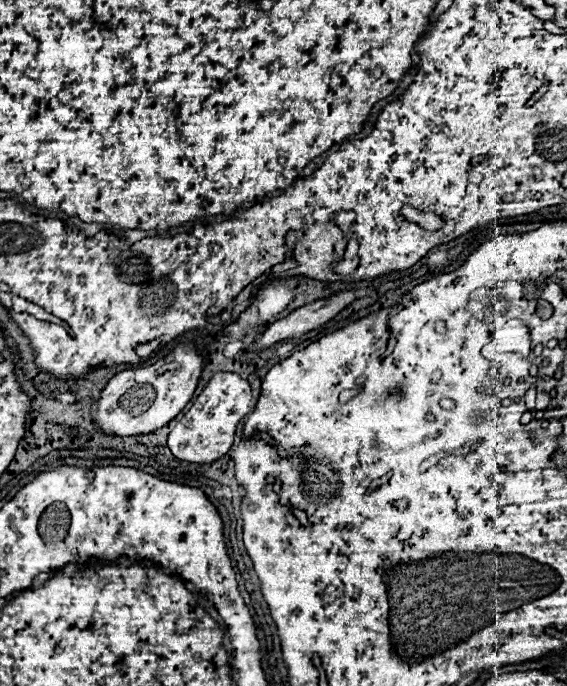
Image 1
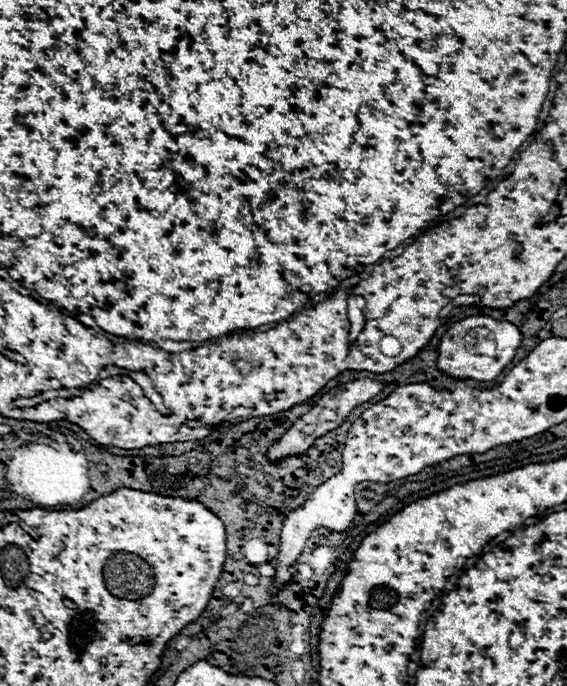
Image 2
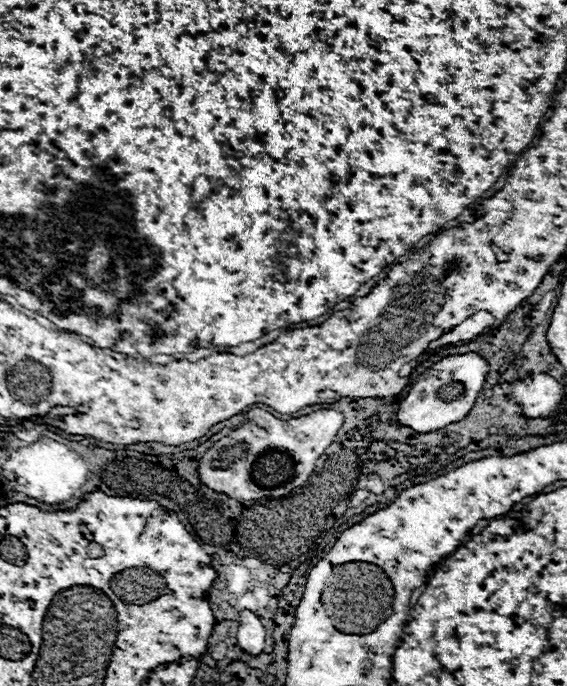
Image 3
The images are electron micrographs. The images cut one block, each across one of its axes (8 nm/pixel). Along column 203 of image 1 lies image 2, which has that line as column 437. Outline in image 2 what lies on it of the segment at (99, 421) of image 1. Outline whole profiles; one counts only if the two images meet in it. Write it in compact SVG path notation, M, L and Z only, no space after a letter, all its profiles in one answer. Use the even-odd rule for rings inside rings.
M470 316L448 328L438 346L436 366L440 372L456 380L492 382L512 362L520 346L520 330L510 322L500 322L490 316Z

